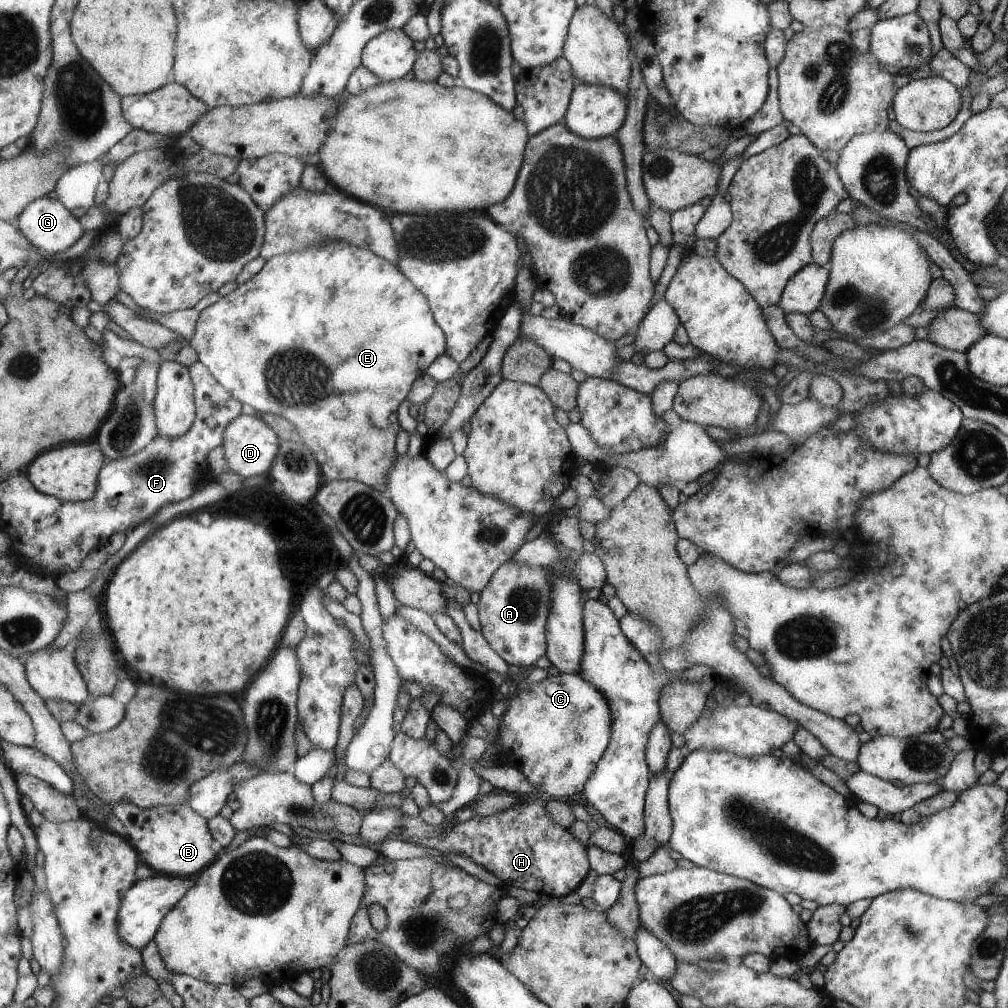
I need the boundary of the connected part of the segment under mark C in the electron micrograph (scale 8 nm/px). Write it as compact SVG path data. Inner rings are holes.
M558 672L517 691L509 699L506 711L500 718L497 743L502 748L500 757L503 760L497 764L507 763L516 767L533 786L536 795L566 802L567 798L581 792L609 744L613 720L607 698L579 674Z

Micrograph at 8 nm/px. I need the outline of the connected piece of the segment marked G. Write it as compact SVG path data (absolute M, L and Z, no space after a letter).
M48 197L27 206L18 216L16 225L35 246L49 254L67 250L86 231L63 202Z

